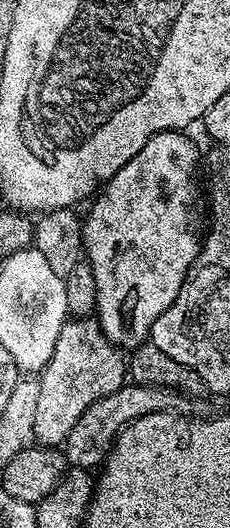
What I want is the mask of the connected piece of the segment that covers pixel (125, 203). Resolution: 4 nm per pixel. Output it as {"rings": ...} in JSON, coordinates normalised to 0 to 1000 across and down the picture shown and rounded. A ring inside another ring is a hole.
{"rings":[[[748,248],[735,252],[687,252],[652,259],[630,271],[630,278],[613,278],[613,286],[596,286],[596,294],[578,294],[578,301],[561,301],[561,309],[543,309],[543,316],[526,316],[526,324],[509,324],[509,331],[491,331],[491,339],[465,345],[426,371],[391,383],[391,388],[400,388],[396,398],[378,403],[378,411],[370,403],[370,417],[361,419],[361,475],[374,500],[396,504],[404,530],[422,536],[422,574],[404,593],[430,610],[448,633],[535,665],[583,665],[652,640],[665,612],[739,581],[752,566],[770,566],[770,559],[813,527],[813,517],[830,511],[835,502],[848,500],[874,470],[874,439],[865,441],[874,290],[848,284],[843,271],[809,259],[813,256],[796,248]]]}

